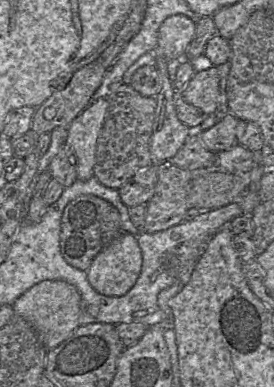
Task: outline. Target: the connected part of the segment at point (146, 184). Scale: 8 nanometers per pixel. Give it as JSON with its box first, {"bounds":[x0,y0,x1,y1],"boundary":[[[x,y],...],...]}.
{"bounds":[119,164,157,208],"boundary":[[[152,164],[135,174],[119,189],[121,201],[128,208],[146,205],[154,193],[157,183],[157,165]]]}

